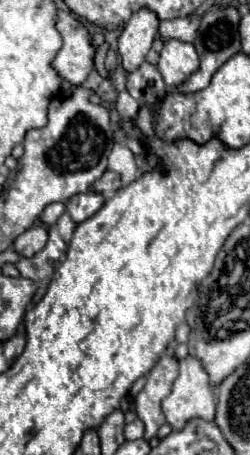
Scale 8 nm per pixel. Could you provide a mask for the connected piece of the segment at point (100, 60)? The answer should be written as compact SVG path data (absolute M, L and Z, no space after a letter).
M107 42L103 43L97 50L97 53L95 55L95 69L97 72L104 78L110 77L111 73L109 73L105 66L104 61L106 58L106 53L109 50L109 44Z

